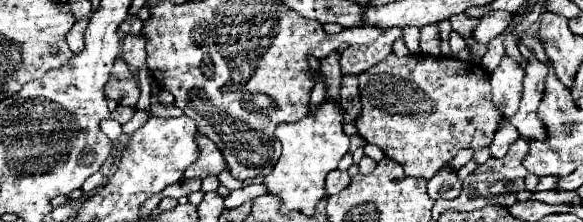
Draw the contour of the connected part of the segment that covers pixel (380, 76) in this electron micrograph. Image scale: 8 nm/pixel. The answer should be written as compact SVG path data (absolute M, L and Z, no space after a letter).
M420 53L420 55L406 55L406 57L388 55L384 61L376 63L376 67L370 67L368 71L364 71L360 75L360 103L362 103L362 113L356 119L358 135L364 137L368 143L378 145L388 159L396 159L404 167L406 175L410 175L410 177L424 177L424 179L430 179L444 163L452 161L454 155L460 149L464 149L464 147L480 149L484 145L490 145L492 137L494 137L494 133L498 129L498 121L502 119L500 111L490 101L490 75L488 75L488 71L482 69L482 65L476 65L476 63L470 63L470 61L460 61L460 59L454 59L454 57L434 57L434 55L424 55L424 53Z

